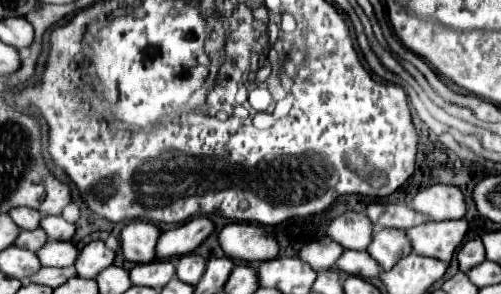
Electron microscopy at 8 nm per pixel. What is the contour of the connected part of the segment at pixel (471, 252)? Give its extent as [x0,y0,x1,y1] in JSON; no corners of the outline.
[457,238,485,272]

